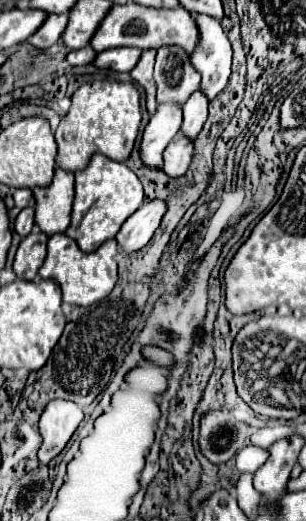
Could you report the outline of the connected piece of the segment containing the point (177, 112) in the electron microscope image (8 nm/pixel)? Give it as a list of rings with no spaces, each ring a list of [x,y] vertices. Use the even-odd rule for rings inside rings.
[[[160,104],[142,134],[140,158],[148,168],[162,168],[162,152],[170,140],[180,132],[182,108],[174,104]]]

